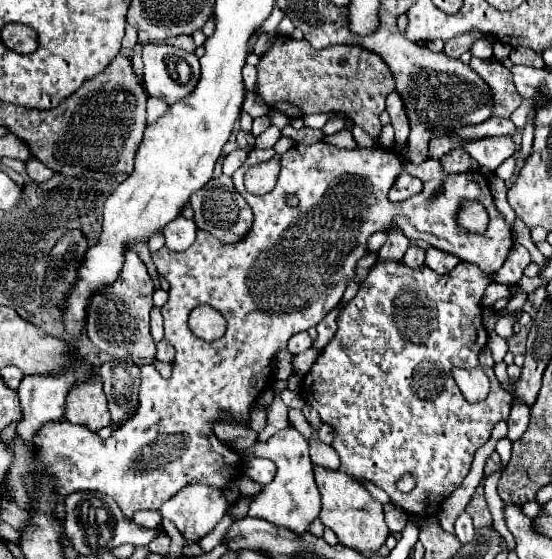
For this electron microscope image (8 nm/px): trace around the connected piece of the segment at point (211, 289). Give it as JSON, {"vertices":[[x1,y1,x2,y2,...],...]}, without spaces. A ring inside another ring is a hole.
{"vertices":[[317,142,311,146,301,144,301,150,297,146,291,146,281,156,281,172,275,188,265,196,249,194,243,184,245,172,255,164,271,160,273,156,273,148,253,148,243,166,231,176,237,192,247,200,255,214,249,234,239,244,223,246,209,232,199,230,195,244,189,246,185,252,173,254,167,248,163,248,157,254,153,254,153,262,159,274,165,276,165,280,169,282,169,300,161,308,161,312,165,318,165,340,175,348,175,358,171,362,173,374,169,378,163,378,151,364,143,364,137,416,117,426,113,430,113,436,107,440,99,438,89,428,83,428,81,424,71,424,67,420,47,424,35,436,35,446,39,450,41,460,61,460,57,506,57,514,61,520,65,514,65,496,81,490,99,490,111,496,119,504,121,512,127,518,131,518,139,510,159,510,163,502,167,502,171,496,175,496,175,492,183,490,187,484,203,482,219,490,227,488,233,482,235,472,241,472,241,456,235,450,227,448,223,442,219,442,219,438,213,432,213,424,225,420,225,416,233,416,233,420,241,422,249,418,251,404,259,398,263,390,269,390,273,386,275,354,287,348,287,342,293,334,317,326,327,316,327,310,331,310,325,306,327,296,335,296,335,306,341,302,341,296,349,280,355,278,357,262,369,250,367,240,375,232,401,228,401,232,409,240,425,240,433,248,455,254,463,262,479,266,485,274,495,274,507,260,507,254,513,246,511,226,497,212,493,196,489,192,487,178,481,172,445,174,441,162,433,158,421,164,413,164,403,160,397,152,381,146,343,150,329,142],[401,172,409,172,421,178,425,188,421,194,409,200,391,202,387,200,387,192,391,190,391,184,395,184],[287,196,299,198,299,204,289,206],[463,200,479,200,487,208,489,216,493,218,493,224,487,228,485,234,467,234,457,226,455,214],[199,304,209,304,211,308,219,310,221,316,227,320,227,332,223,338,205,342,189,330,187,318,191,310]]}

